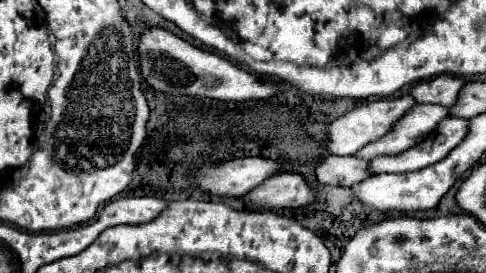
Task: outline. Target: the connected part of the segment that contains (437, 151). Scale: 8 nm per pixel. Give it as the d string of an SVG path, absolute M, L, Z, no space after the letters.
M448 117L442 121L440 129L420 141L420 145L408 149L408 153L400 153L400 157L374 157L370 159L372 175L378 173L408 173L418 171L428 165L438 163L444 159L464 137L468 131L468 121L458 117Z

